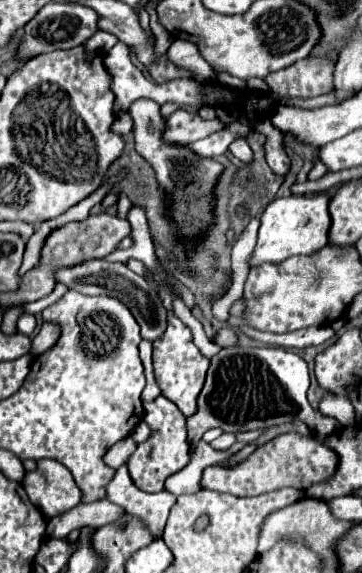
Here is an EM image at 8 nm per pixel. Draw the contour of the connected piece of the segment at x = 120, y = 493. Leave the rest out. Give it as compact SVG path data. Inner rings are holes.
M127 466L119 468L115 478L107 486L107 500L119 504L125 512L139 516L151 530L153 538L163 534L171 506L176 502L176 496L166 490L147 494L131 484L127 474Z

